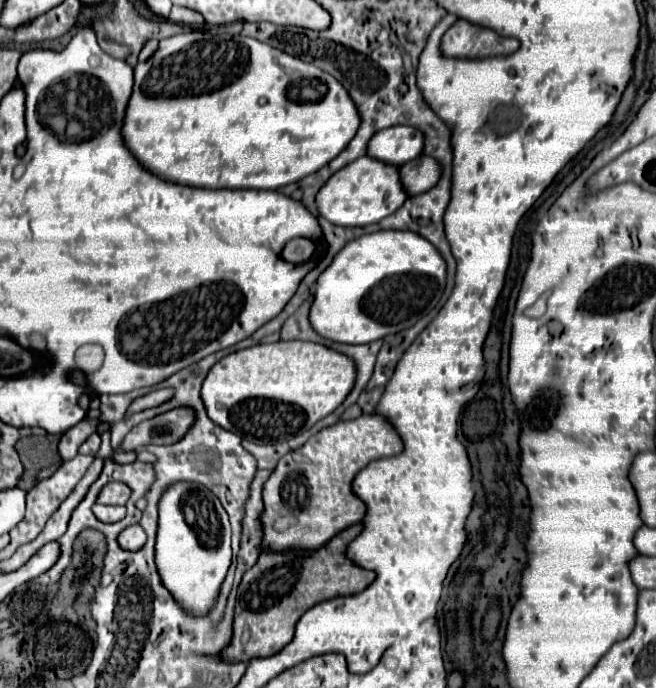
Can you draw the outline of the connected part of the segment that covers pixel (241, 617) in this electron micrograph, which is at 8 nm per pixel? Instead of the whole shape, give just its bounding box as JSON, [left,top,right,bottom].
[220,523,376,663]

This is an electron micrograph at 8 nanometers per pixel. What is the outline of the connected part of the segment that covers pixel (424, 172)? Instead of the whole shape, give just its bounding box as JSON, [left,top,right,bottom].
[400,155,440,195]

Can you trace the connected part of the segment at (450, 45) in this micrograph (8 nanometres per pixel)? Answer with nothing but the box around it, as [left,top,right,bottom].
[440,19,518,59]

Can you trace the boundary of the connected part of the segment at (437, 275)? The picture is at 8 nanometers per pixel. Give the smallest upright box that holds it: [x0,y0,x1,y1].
[308,231,446,345]

